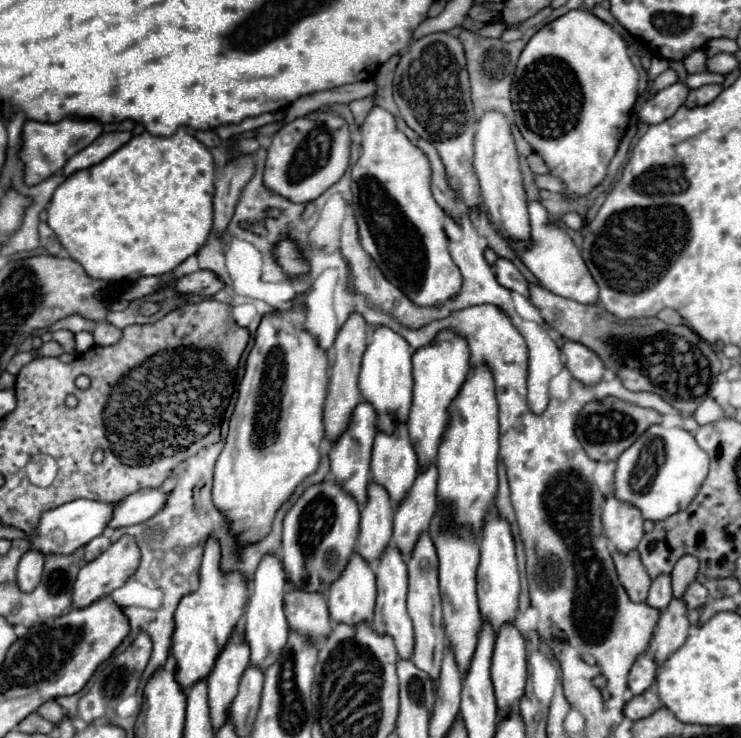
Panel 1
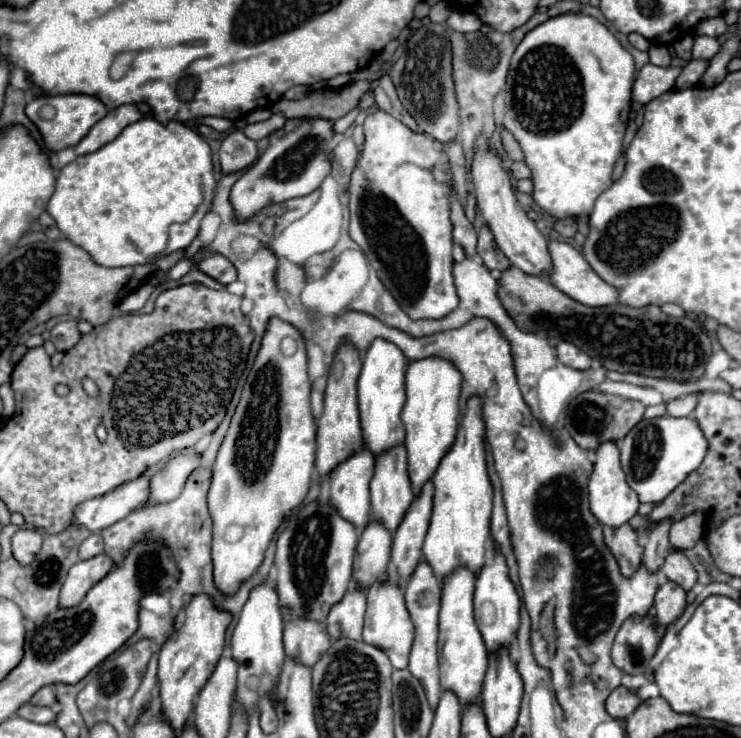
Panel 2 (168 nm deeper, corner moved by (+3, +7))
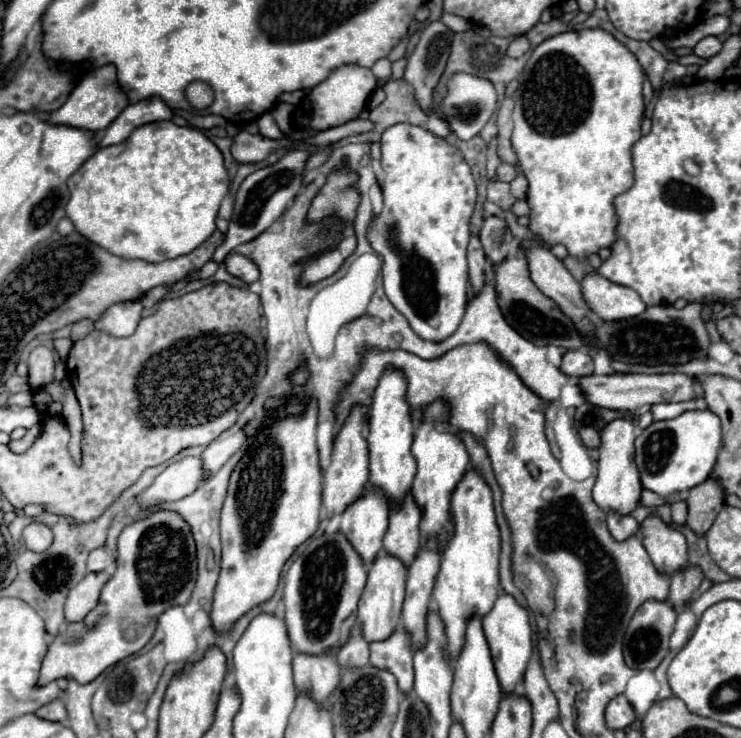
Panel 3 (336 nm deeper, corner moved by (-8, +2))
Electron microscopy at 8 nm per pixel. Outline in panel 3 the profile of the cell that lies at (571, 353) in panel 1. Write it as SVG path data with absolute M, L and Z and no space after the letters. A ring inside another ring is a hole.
M568 350L562 358L560 370L564 374L576 376L576 378L590 376L590 374L594 374L594 360L592 360L590 354L586 354L582 350Z

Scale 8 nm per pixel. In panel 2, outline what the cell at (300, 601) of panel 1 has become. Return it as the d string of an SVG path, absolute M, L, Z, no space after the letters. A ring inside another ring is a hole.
M285 617L283 645L287 657L303 663L305 667L313 667L329 649L331 641L325 633L323 623L297 621L293 617Z

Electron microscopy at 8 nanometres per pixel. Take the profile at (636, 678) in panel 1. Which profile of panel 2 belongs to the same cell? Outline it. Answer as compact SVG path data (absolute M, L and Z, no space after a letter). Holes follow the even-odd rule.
M649 611L645 617L629 617L611 649L613 663L625 673L643 673L647 669L649 659L655 655L659 645L659 629L653 623L653 613Z

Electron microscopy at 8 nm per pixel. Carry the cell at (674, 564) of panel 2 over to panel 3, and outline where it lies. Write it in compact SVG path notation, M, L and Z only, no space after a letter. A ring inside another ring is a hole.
M646 518L640 524L638 534L654 562L654 566L662 574L674 574L688 564L688 546L686 538L680 530L664 524L658 518Z

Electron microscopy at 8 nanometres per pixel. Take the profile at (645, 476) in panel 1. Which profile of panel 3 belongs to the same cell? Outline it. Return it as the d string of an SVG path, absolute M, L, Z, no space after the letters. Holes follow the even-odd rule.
M692 410L672 420L650 424L636 438L636 466L642 486L660 496L670 496L702 484L716 464L720 440L720 418L708 410Z

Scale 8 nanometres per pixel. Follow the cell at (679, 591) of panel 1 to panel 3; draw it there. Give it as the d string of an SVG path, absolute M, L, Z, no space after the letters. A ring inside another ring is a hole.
M708 478L706 482L694 486L688 492L686 504L688 504L686 526L692 528L696 536L704 536L710 530L712 522L716 520L716 514L724 506L722 488L718 486L718 482Z

